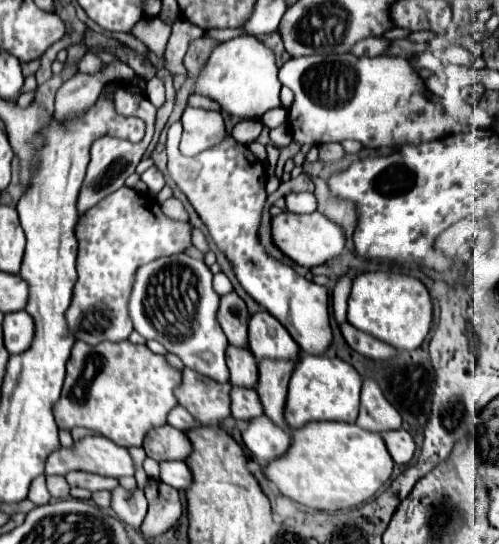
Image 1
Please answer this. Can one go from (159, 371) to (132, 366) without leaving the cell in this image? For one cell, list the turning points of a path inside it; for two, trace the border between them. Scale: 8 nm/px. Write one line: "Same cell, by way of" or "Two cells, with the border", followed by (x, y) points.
Same cell, by way of (160, 374), (145, 374)

